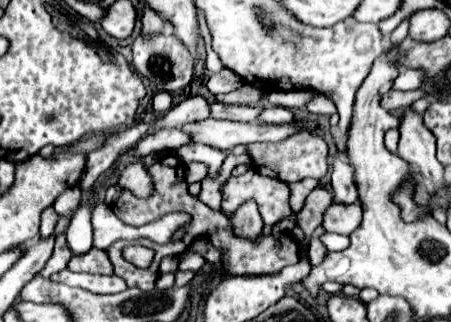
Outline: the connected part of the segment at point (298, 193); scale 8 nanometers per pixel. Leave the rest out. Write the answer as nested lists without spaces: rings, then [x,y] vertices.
[[[303,178],[303,180],[293,182],[293,184],[287,184],[287,186],[291,190],[291,198],[289,198],[291,208],[293,208],[293,212],[299,212],[299,208],[303,206],[303,200],[307,196],[307,192],[311,192],[313,188],[317,188],[319,182],[315,178]]]

